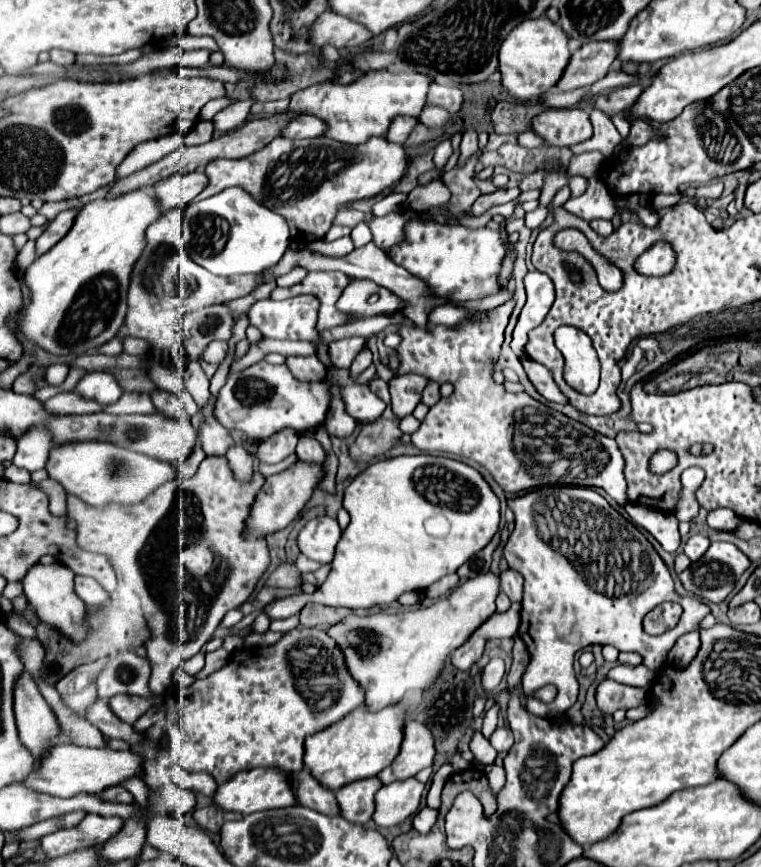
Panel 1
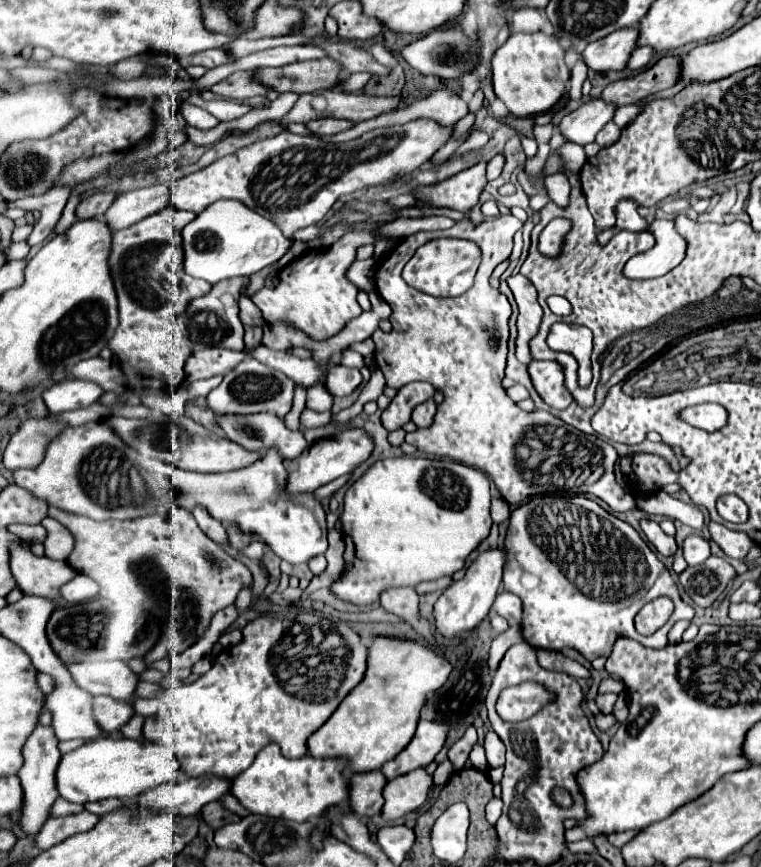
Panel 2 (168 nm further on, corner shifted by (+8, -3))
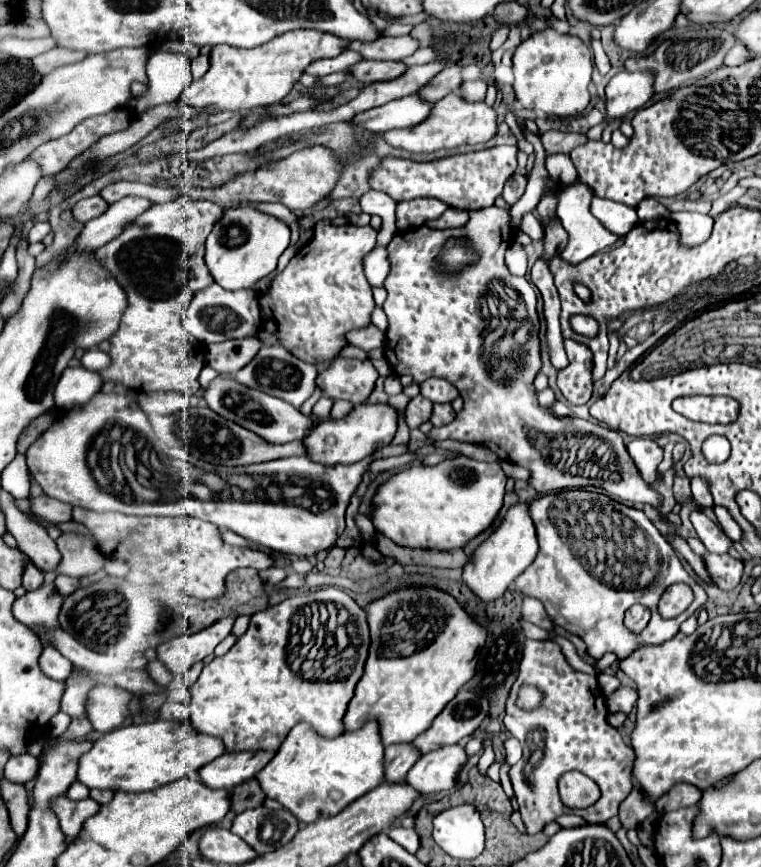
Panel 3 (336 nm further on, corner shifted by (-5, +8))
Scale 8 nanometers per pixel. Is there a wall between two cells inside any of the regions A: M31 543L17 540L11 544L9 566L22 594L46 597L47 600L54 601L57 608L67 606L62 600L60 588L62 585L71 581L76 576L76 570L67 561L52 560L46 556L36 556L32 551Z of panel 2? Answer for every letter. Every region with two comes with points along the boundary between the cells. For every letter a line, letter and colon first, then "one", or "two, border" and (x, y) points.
A: one

